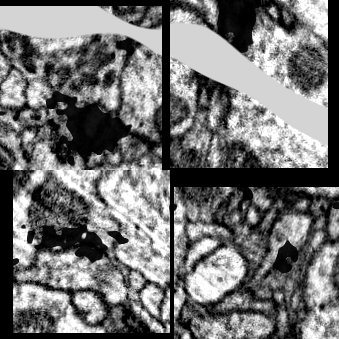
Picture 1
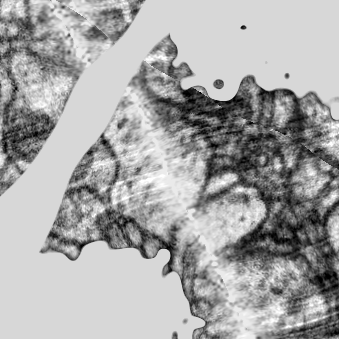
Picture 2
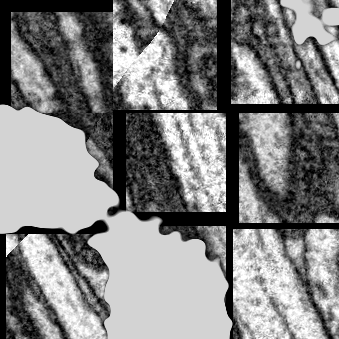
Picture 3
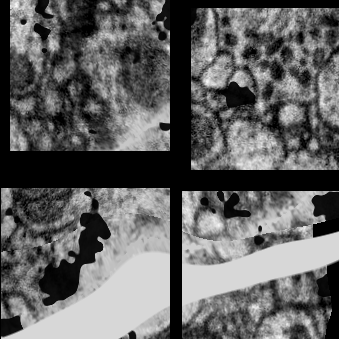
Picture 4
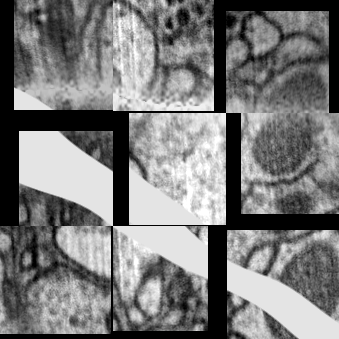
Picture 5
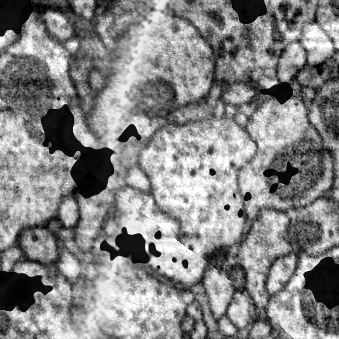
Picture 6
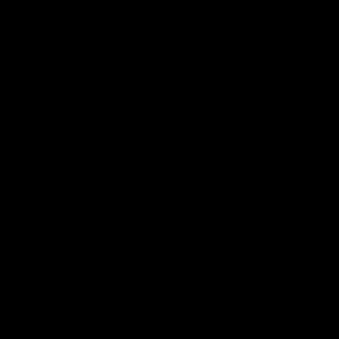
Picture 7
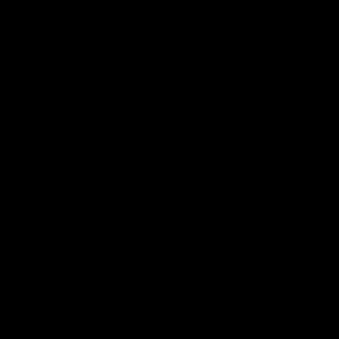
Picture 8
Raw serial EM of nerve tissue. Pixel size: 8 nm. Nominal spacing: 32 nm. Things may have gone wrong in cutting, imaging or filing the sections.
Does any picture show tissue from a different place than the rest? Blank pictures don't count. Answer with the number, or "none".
3

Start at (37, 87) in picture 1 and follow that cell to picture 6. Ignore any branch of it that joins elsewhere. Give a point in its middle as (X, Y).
(294, 58)

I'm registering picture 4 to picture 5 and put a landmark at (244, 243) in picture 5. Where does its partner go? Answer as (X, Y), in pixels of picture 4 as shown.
(31, 287)

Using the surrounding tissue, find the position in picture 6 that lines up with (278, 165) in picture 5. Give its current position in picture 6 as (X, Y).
(290, 191)

